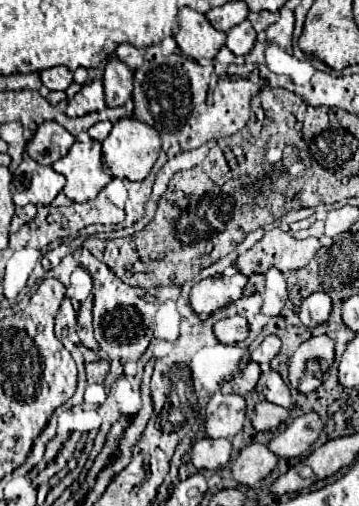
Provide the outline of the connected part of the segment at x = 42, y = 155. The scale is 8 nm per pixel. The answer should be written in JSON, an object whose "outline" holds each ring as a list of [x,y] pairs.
{"outline":[[[45,122],[37,128],[27,152],[35,162],[51,166],[69,152],[73,142],[75,136],[71,132],[61,128],[57,122]]]}

